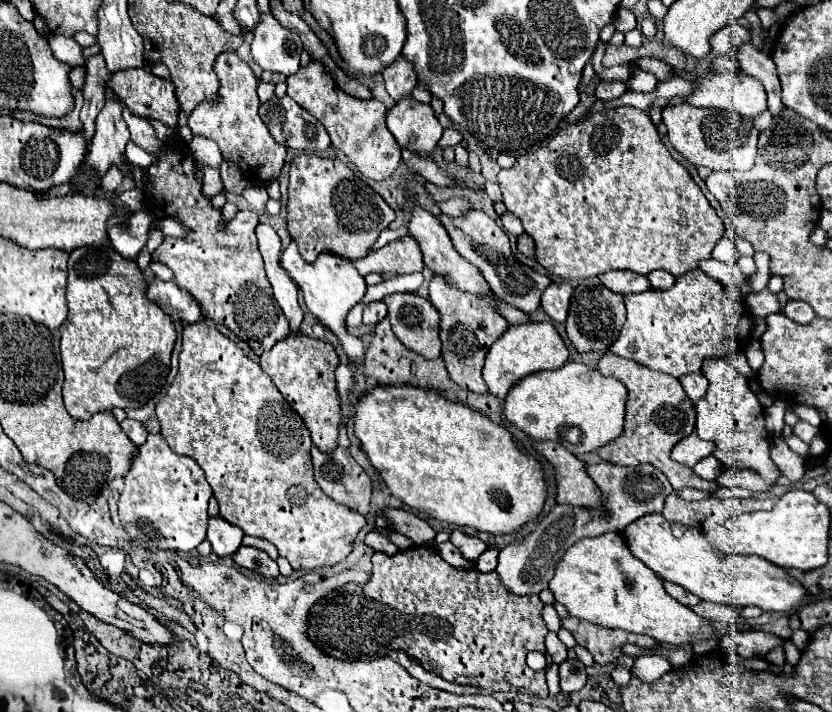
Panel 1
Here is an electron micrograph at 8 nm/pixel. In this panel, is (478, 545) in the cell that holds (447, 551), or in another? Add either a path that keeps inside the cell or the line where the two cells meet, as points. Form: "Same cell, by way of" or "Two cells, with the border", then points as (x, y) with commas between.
Two cells, with the border (449, 541), (454, 546), (456, 546), (458, 550), (460, 550), (461, 555), (464, 556), (466, 560), (475, 562)

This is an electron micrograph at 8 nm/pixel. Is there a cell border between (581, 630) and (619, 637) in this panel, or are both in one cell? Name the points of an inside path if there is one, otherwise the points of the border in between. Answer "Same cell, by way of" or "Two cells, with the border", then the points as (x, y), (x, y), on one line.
Same cell, by way of (599, 642)

